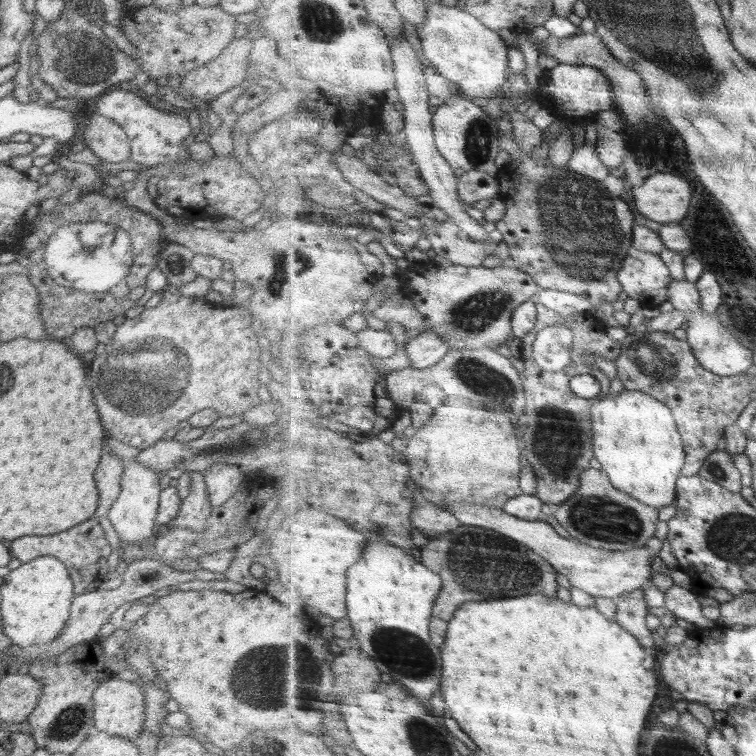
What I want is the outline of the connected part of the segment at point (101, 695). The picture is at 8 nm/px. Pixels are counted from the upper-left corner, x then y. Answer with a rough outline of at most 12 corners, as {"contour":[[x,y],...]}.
{"contour":[[117,676],[94,691],[94,726],[134,740],[145,694]]}

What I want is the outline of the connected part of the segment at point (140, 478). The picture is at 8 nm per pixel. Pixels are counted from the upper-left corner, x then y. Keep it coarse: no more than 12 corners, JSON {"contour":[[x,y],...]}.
{"contour":[[124,461],[108,519],[123,543],[154,539],[158,474]]}

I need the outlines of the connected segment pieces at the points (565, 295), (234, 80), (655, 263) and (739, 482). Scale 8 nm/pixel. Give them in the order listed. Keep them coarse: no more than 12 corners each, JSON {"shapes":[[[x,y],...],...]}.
{"shapes":[[[542,288],[538,303],[569,319],[594,311],[595,304],[580,293]],[[252,38],[186,73],[180,89],[204,104],[245,85]],[[634,246],[619,270],[624,296],[668,302],[674,282],[659,254]],[[728,450],[714,451],[700,475],[743,494],[736,459]]]}

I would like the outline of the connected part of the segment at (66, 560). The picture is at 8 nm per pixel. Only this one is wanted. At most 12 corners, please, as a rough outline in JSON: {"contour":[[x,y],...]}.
{"contour":[[96,520],[8,542],[22,563],[53,556],[75,595],[110,578],[112,548]]}

